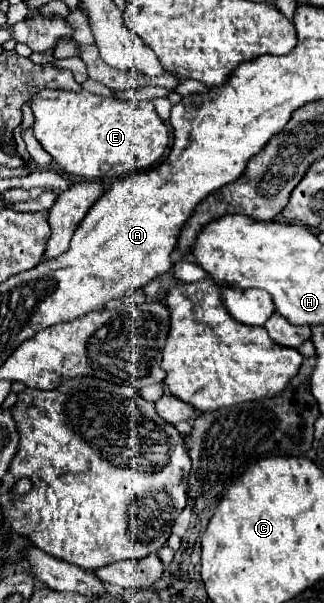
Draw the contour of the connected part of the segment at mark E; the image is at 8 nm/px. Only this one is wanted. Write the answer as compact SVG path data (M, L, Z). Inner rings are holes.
M43 89L31 99L35 123L33 133L43 149L61 165L65 173L87 177L87 179L119 179L139 169L153 167L165 153L169 143L169 129L159 119L151 101L121 101L89 91L61 91L61 89Z

